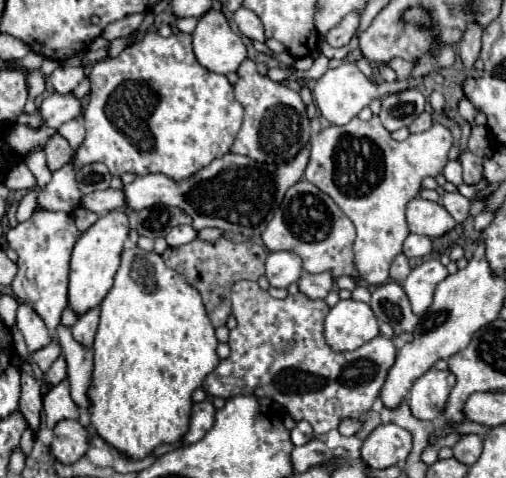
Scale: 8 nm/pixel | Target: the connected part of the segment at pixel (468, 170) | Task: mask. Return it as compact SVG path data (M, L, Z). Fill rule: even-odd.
M463 151L459 163L463 167L463 181L467 185L475 185L481 181L481 177L483 177L483 159L481 157L473 155L471 151Z

